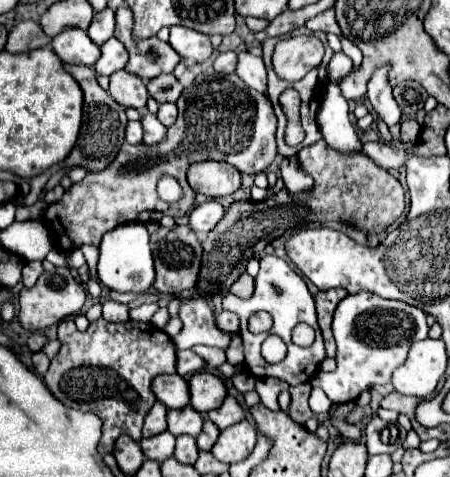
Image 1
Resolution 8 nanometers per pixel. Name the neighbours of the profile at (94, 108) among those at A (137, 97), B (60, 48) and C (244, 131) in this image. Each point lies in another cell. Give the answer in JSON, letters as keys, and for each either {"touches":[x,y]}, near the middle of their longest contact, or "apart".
{"A":{"touches":[116,100]},"B":{"touches":[79,64]},"C":{"touches":[110,160]}}

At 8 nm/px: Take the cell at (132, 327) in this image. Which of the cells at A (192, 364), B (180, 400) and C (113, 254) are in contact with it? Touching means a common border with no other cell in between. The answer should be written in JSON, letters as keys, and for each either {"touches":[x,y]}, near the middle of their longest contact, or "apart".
{"A":{"touches":[175,361]},"B":{"touches":[154,378]},"C":"apart"}

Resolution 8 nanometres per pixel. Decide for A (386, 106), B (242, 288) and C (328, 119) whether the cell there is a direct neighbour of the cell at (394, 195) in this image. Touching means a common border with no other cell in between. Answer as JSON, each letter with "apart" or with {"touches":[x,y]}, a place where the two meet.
{"A":"apart","B":{"touches":[236,280]},"C":{"touches":[337,149]}}

